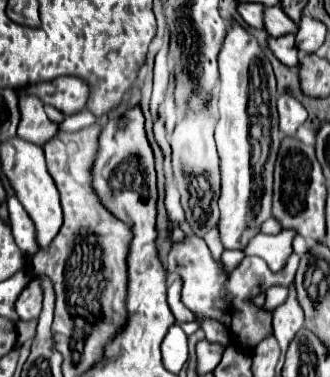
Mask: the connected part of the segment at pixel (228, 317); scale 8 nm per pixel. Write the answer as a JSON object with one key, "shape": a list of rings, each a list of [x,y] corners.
{"shape":[[[187,236],[183,244],[173,244],[173,250],[169,252],[165,267],[168,273],[179,274],[183,278],[181,300],[195,314],[197,324],[201,324],[207,318],[217,320],[231,332],[231,340],[239,348],[253,350],[263,338],[273,334],[273,324],[271,324],[273,312],[257,306],[253,298],[269,290],[271,286],[289,286],[293,282],[297,264],[299,256],[291,254],[285,266],[279,272],[273,272],[259,256],[245,256],[237,268],[227,272],[223,262],[211,256],[203,238]]]}

